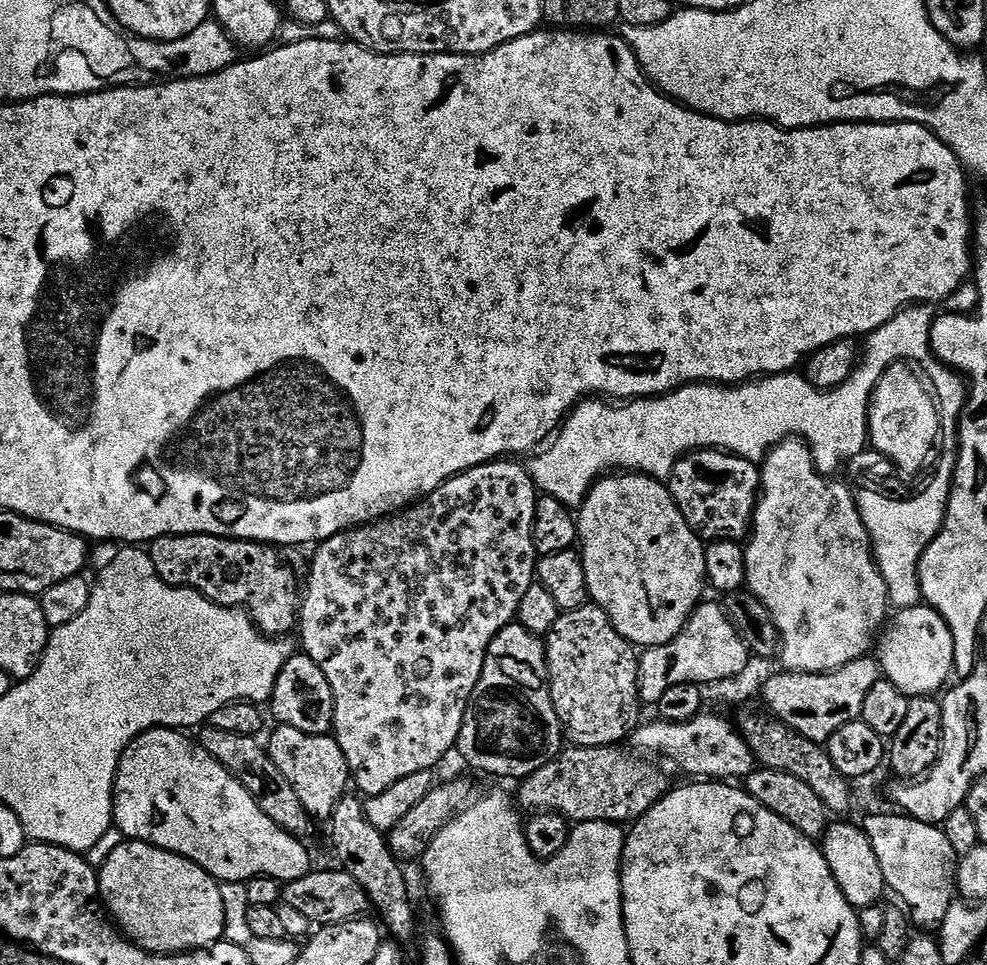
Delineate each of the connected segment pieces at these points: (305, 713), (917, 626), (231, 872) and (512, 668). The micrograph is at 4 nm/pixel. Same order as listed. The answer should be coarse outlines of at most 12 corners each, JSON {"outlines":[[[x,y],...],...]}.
{"outlines":[[[289,655],[270,701],[275,723],[329,735],[334,690],[322,666]],[[925,604],[903,608],[876,648],[909,698],[953,675],[950,628]],[[175,728],[122,754],[119,835],[217,882],[287,882],[309,845]],[[545,641],[490,642],[458,753],[523,778],[566,747]]]}

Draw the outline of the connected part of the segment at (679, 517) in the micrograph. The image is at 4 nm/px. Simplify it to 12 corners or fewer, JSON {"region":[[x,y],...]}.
{"region":[[609,474],[578,509],[591,603],[640,650],[706,592],[667,483]]}

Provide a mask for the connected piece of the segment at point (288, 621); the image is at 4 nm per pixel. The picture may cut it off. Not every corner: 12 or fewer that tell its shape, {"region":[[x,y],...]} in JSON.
{"region":[[206,534],[151,541],[154,570],[287,637],[302,588],[271,544]]}

